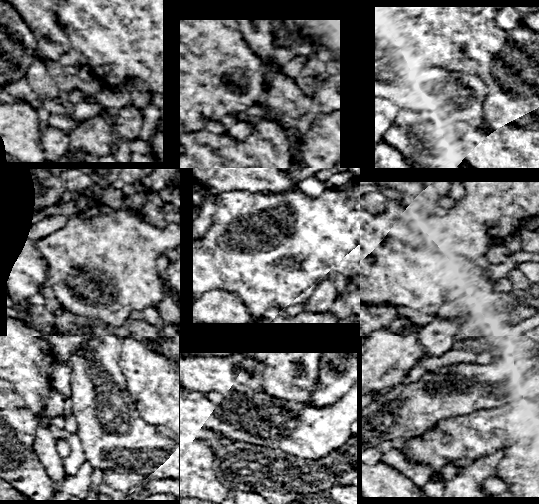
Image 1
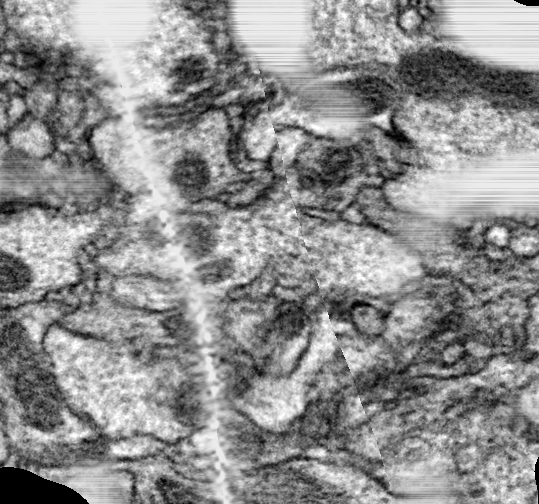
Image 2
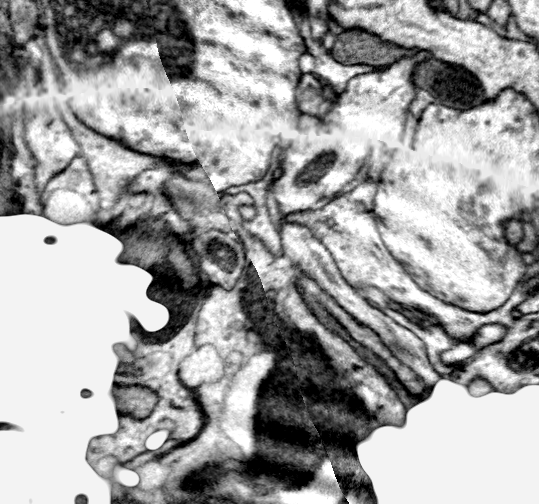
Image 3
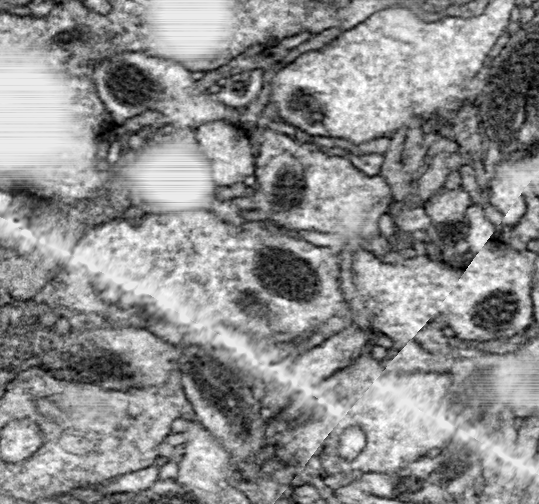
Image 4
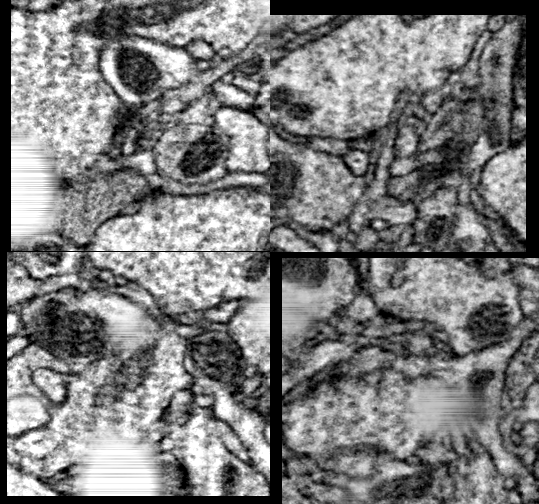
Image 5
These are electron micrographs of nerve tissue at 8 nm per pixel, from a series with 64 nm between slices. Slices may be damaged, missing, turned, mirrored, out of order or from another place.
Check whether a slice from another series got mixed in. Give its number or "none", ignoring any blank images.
3

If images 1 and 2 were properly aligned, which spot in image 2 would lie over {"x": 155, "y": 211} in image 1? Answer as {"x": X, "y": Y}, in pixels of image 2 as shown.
{"x": 68, "y": 205}

